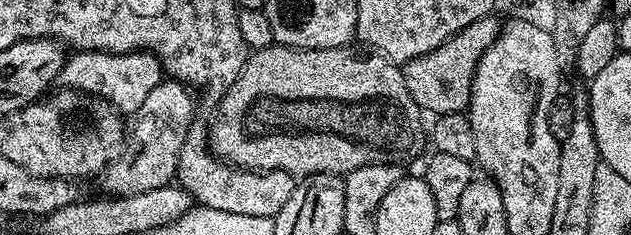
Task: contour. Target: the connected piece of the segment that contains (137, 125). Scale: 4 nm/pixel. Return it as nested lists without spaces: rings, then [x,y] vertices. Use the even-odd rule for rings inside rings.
[[[163,79],[156,90],[151,90],[148,98],[132,114],[128,124],[128,139],[125,151],[107,164],[100,173],[101,191],[107,196],[131,196],[144,194],[144,190],[156,190],[167,187],[177,177],[180,150],[190,132],[190,125],[195,123],[194,96],[185,84],[179,80]],[[126,151],[130,152],[126,152]]]

